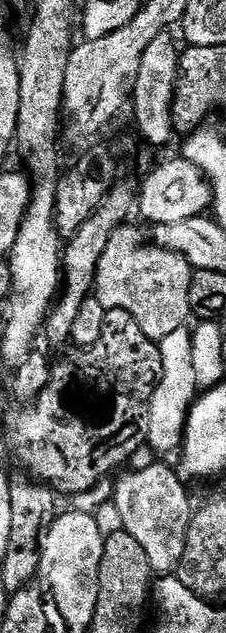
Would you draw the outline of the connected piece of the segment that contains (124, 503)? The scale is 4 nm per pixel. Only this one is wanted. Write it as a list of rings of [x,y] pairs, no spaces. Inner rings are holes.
[[[155,461],[152,467],[131,471],[115,487],[115,511],[119,514],[122,530],[128,531],[141,544],[149,557],[152,572],[167,577],[180,570],[187,534],[193,514],[187,487],[179,480],[180,472],[166,467],[166,462]]]

